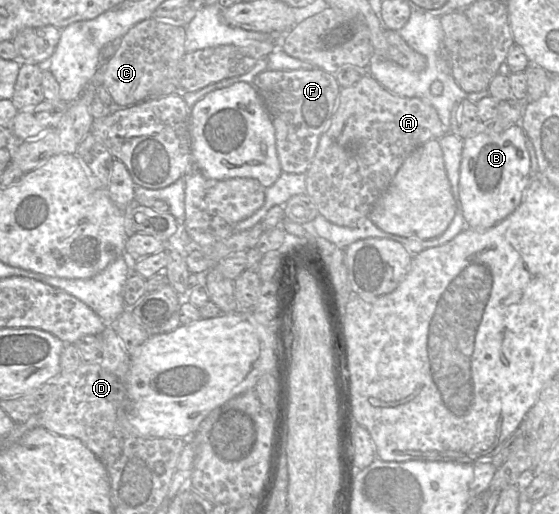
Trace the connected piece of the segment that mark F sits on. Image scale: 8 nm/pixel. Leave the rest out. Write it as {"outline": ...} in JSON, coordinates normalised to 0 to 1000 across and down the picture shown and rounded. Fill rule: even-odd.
{"outline":[[[576,134],[481,138],[463,142],[453,165],[492,249],[496,304],[504,335],[547,339],[574,263],[587,251],[608,185],[599,146]]]}

